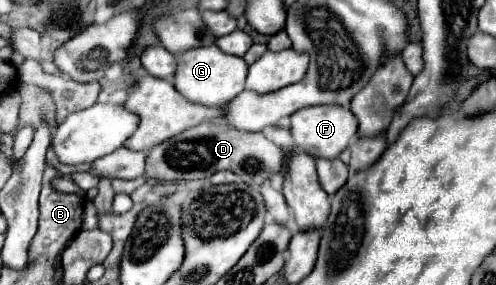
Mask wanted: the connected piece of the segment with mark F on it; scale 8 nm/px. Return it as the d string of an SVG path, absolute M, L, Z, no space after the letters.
M326 104L326 106L302 108L300 112L296 112L296 116L292 116L290 120L290 130L298 150L314 158L338 158L338 154L346 150L350 140L358 134L358 124L350 108L340 108L338 104Z

